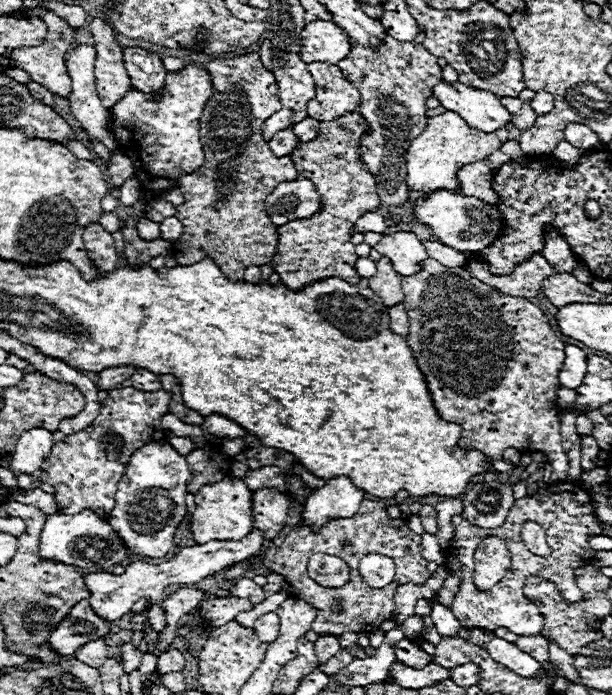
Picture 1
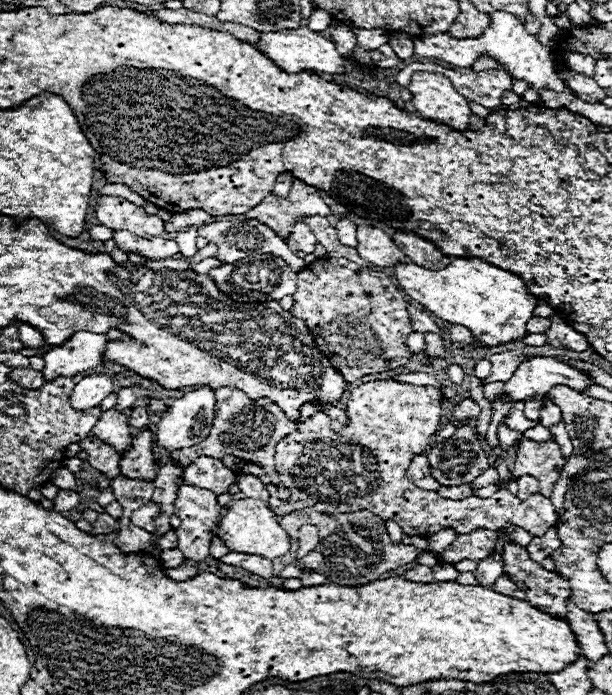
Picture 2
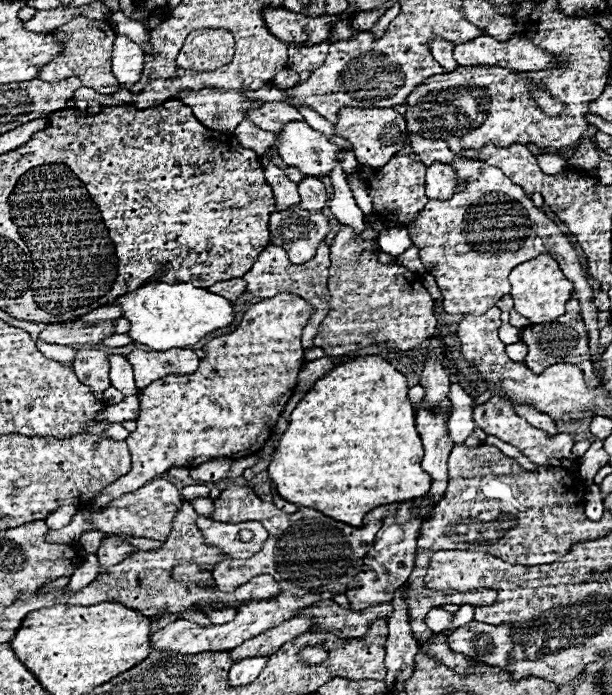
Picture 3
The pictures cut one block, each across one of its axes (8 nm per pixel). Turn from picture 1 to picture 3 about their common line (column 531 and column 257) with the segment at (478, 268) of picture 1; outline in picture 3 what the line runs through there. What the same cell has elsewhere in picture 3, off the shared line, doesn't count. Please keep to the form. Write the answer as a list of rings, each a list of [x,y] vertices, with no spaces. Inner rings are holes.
[[[322,240],[320,248],[316,250],[316,256],[312,260],[308,260],[306,264],[292,264],[286,256],[286,250],[280,246],[270,244],[254,262],[252,270],[244,274],[246,280],[246,292],[250,292],[256,298],[268,298],[268,296],[276,296],[278,292],[292,292],[302,296],[304,300],[308,300],[314,308],[316,314],[312,314],[312,320],[306,324],[304,332],[302,332],[302,346],[304,350],[314,348],[314,336],[318,332],[320,322],[324,320],[324,316],[328,316],[328,306],[330,306],[330,292],[328,292],[328,268],[330,268],[330,248],[328,242]]]

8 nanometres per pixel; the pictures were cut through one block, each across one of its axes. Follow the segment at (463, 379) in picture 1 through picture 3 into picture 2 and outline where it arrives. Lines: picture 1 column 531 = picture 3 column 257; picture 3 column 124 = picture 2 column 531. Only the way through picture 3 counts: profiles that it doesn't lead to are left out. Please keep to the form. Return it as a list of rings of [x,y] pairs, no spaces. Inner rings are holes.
[[[530,474],[520,476],[516,482],[518,482],[518,486],[520,486],[520,490],[518,490],[520,498],[524,498],[524,496],[530,496],[530,494],[536,494],[536,492],[538,492],[538,480],[536,480],[534,476],[530,476]]]

